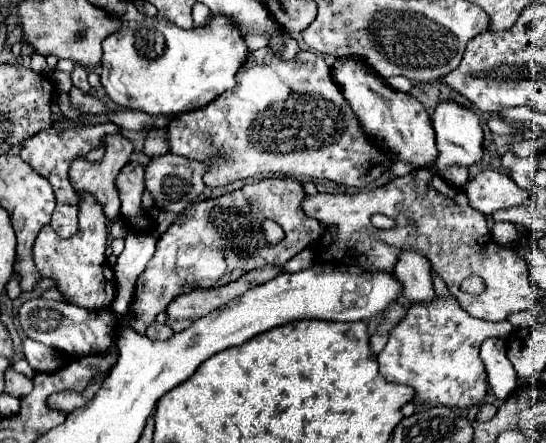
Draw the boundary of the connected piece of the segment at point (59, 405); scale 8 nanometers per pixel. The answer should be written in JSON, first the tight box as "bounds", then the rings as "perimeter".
{"bounds":[49,376,105,414],"perimeter":[[[97,376],[95,382],[85,392],[59,392],[59,394],[53,394],[53,396],[49,396],[49,406],[55,408],[55,410],[61,410],[61,412],[69,414],[69,412],[81,408],[87,400],[91,400],[93,394],[103,384],[103,380],[105,380],[105,376]]]}

